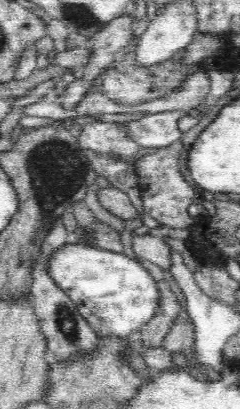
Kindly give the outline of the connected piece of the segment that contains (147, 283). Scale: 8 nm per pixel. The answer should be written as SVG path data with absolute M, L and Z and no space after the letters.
M68 240L46 259L46 271L71 299L91 328L103 335L135 335L151 322L160 307L159 283L137 260L125 254Z

